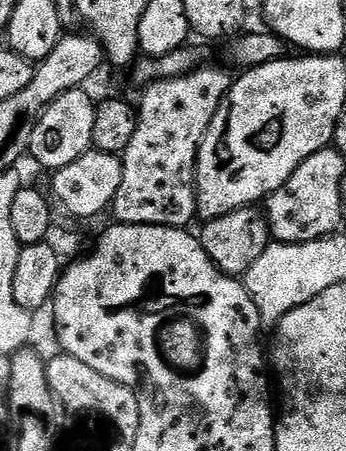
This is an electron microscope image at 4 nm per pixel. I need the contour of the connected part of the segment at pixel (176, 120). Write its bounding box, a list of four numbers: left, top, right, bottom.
[113,65,233,228]

